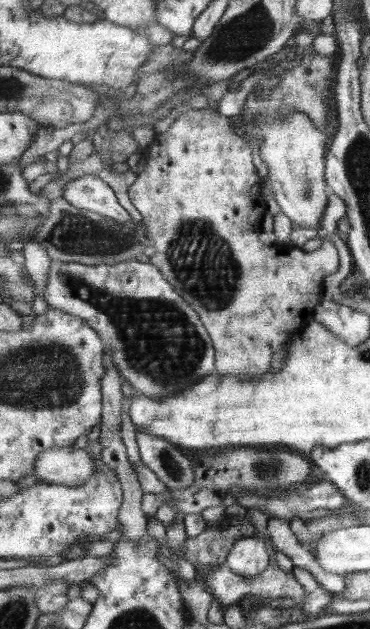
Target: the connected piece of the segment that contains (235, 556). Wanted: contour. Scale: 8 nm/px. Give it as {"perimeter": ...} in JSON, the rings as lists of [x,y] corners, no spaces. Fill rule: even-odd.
{"perimeter":[[[260,535],[239,539],[226,564],[243,577],[255,577],[261,575],[270,564],[270,553]]]}

